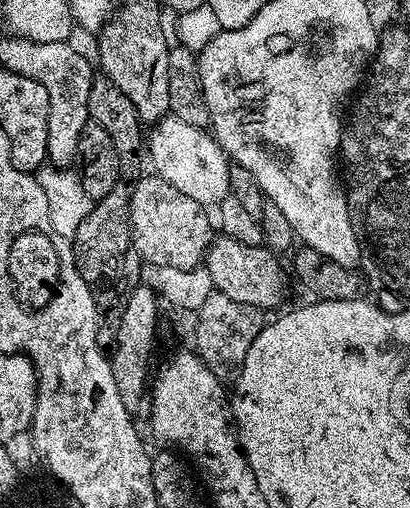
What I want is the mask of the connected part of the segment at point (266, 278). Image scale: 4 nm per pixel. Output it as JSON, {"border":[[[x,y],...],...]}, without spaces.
{"border":[[[221,234],[213,238],[212,244],[208,246],[206,266],[215,290],[234,301],[242,301],[242,305],[267,309],[278,306],[284,299],[283,293],[280,292],[284,271],[276,258],[277,256],[264,245],[259,247],[242,245],[229,235]]]}

